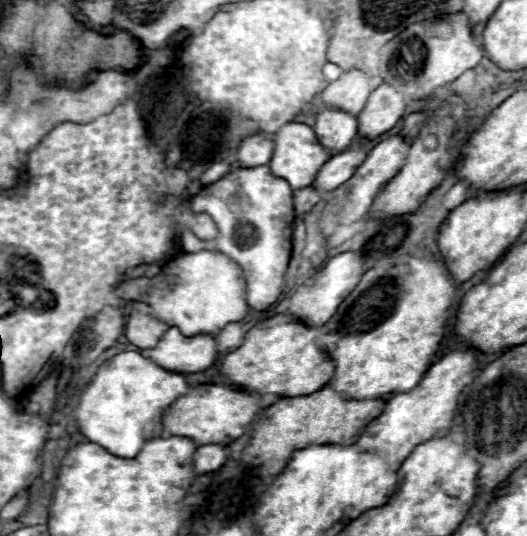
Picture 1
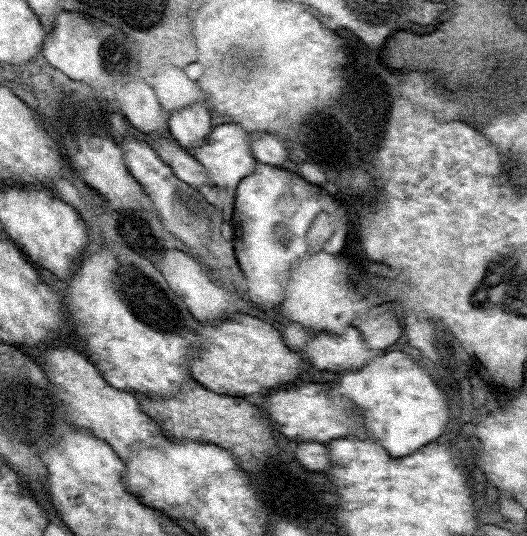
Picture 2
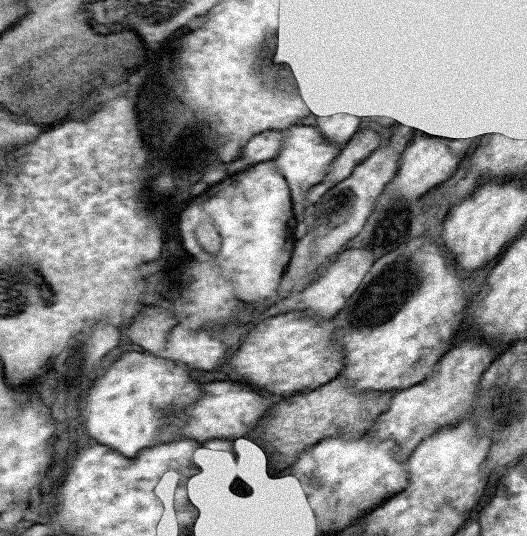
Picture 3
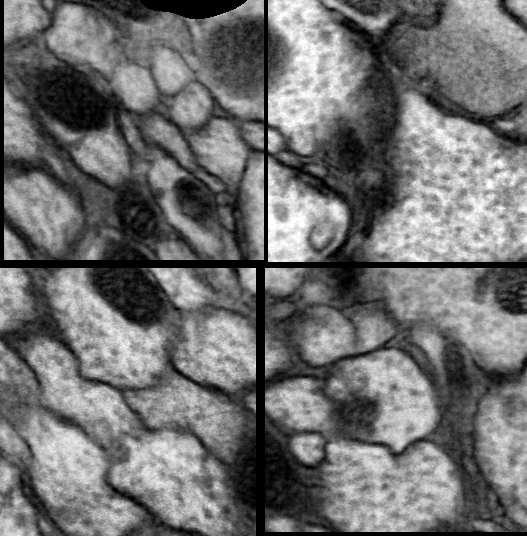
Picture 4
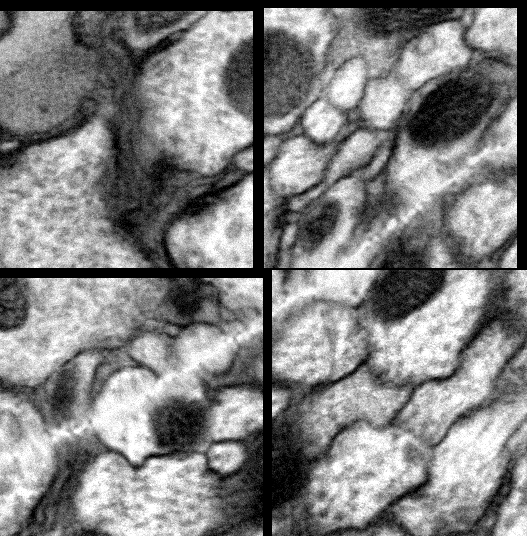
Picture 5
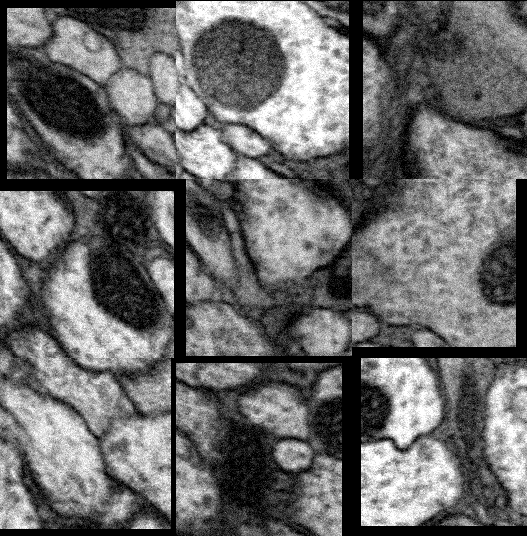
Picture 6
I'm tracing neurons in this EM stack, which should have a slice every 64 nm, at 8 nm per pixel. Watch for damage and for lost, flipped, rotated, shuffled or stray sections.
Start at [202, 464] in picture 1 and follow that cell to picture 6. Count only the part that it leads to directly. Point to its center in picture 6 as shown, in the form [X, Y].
[294, 455]

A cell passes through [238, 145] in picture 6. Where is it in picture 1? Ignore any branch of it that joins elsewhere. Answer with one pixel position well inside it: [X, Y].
[255, 152]

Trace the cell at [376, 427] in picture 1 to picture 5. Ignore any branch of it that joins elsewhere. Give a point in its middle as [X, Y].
[441, 404]

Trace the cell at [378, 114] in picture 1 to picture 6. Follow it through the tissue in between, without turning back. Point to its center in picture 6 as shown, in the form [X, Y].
[130, 94]

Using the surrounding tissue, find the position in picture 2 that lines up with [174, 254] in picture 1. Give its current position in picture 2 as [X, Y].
[352, 254]

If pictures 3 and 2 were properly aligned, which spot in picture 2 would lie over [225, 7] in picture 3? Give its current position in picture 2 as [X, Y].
[301, 7]

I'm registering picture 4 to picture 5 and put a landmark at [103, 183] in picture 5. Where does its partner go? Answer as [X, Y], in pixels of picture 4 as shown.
[410, 162]

